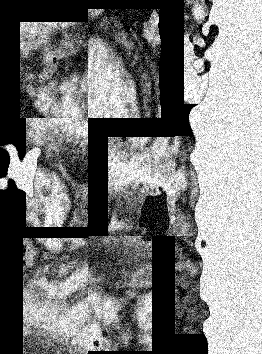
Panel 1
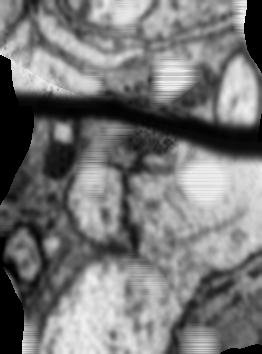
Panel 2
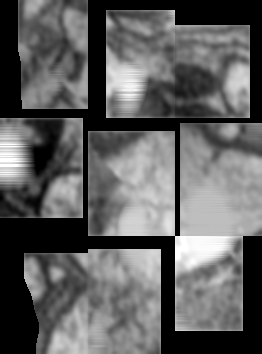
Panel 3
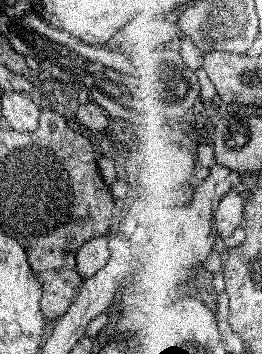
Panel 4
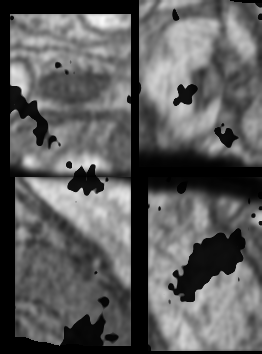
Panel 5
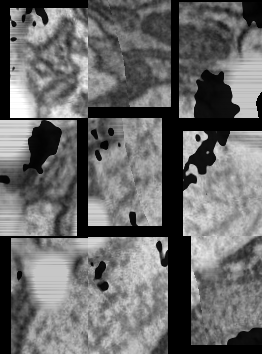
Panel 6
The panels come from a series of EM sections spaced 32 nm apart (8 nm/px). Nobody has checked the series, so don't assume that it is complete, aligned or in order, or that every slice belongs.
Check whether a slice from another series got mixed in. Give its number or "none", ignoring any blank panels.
4

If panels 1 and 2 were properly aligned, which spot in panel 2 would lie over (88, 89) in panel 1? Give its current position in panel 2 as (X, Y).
(98, 323)

